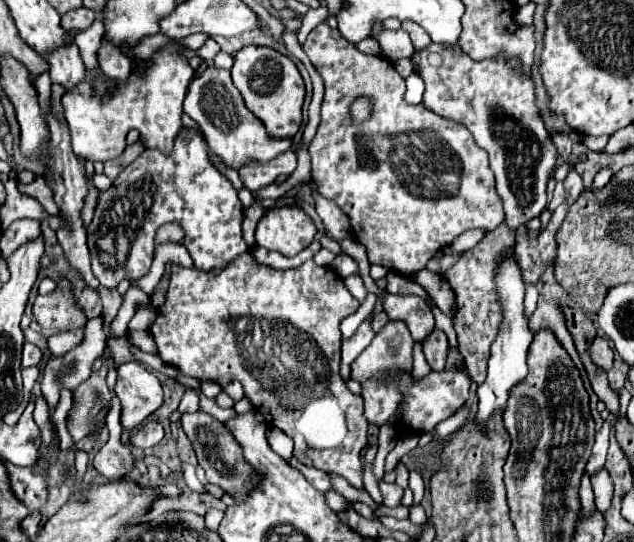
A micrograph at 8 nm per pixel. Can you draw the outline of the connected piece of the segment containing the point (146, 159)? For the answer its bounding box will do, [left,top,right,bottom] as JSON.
[88,128,248,288]

